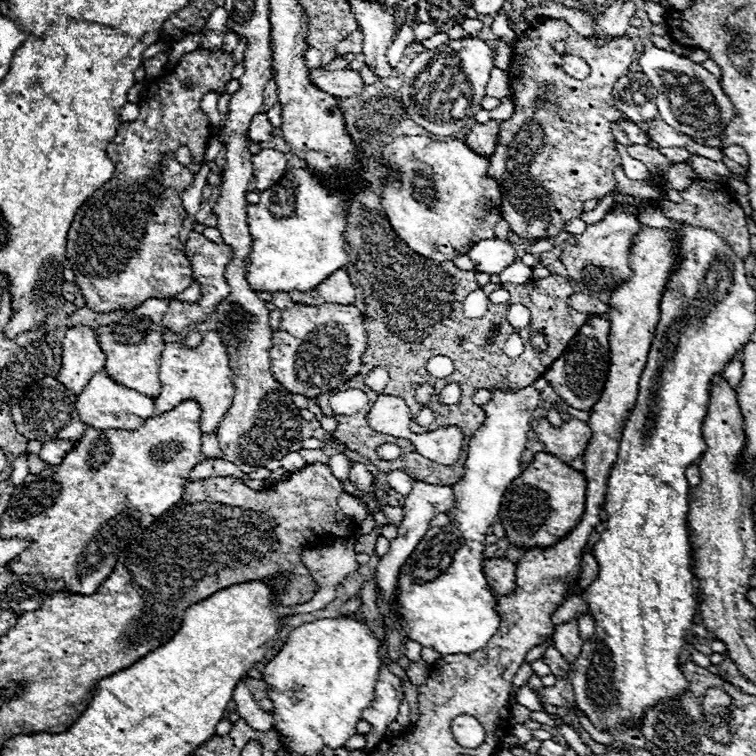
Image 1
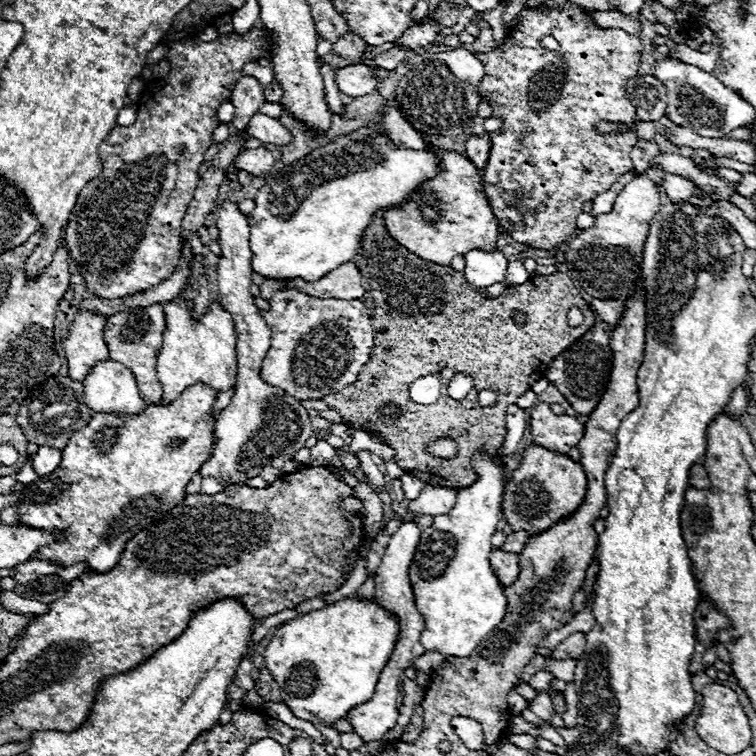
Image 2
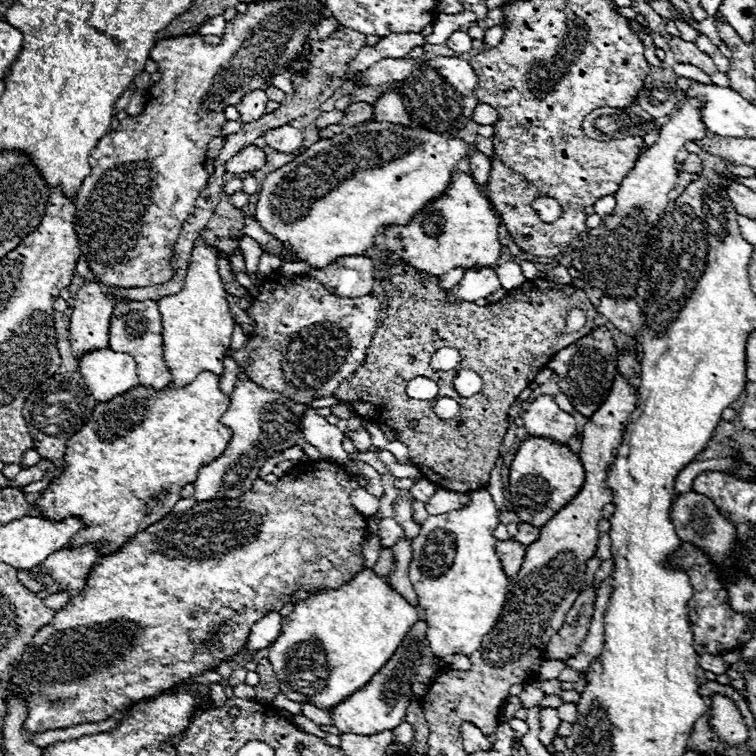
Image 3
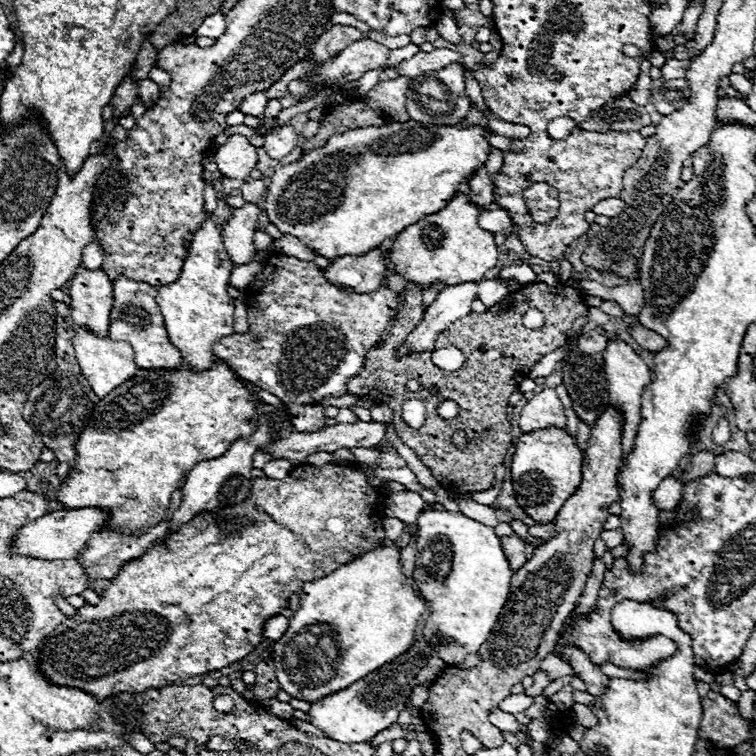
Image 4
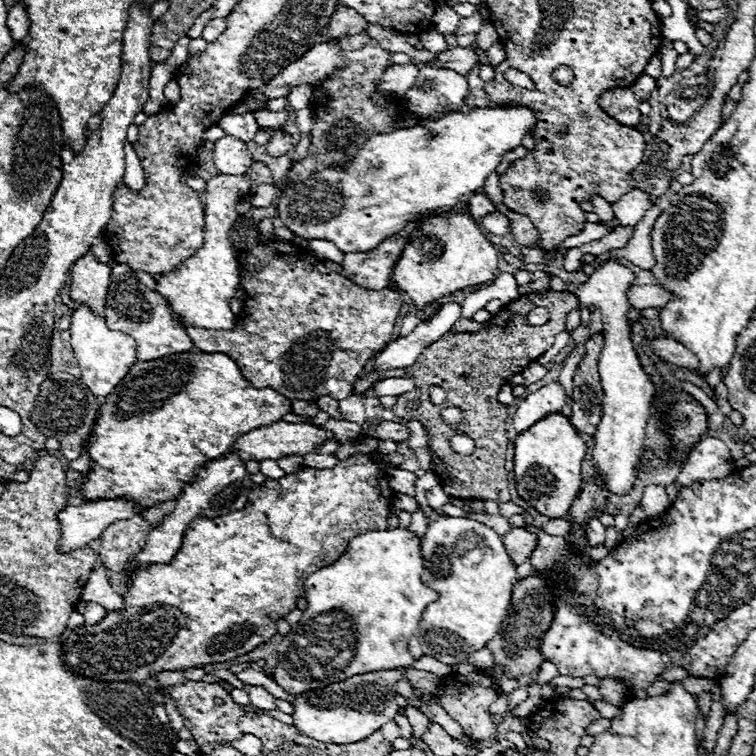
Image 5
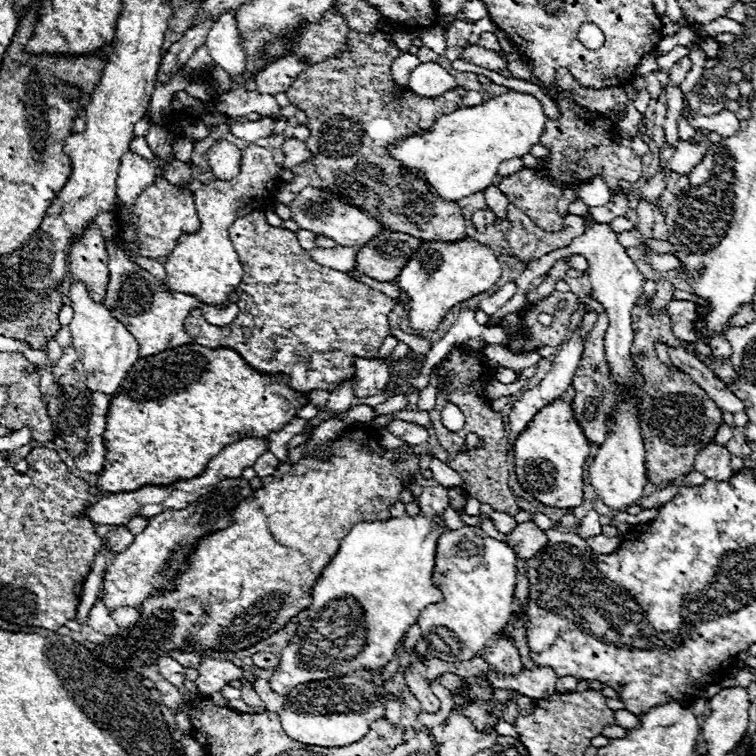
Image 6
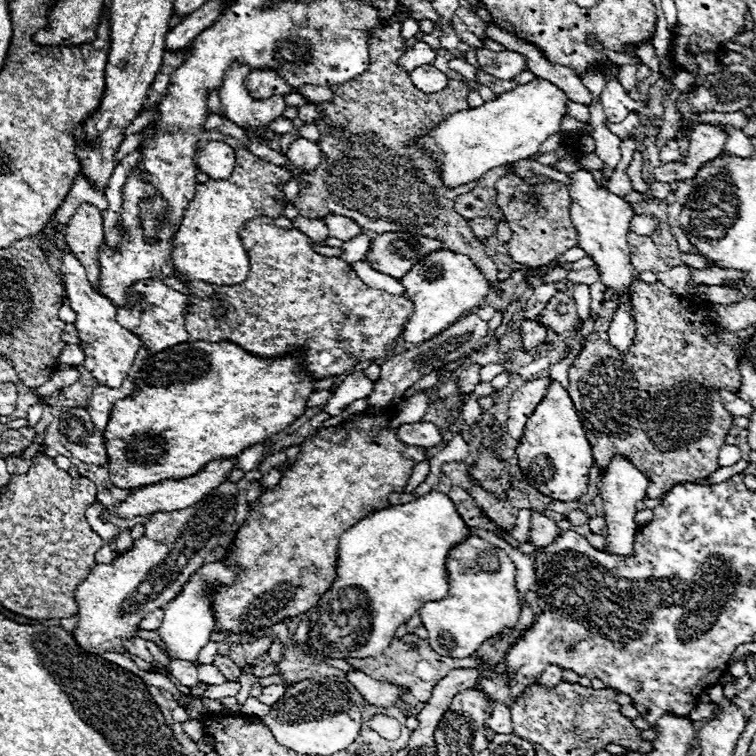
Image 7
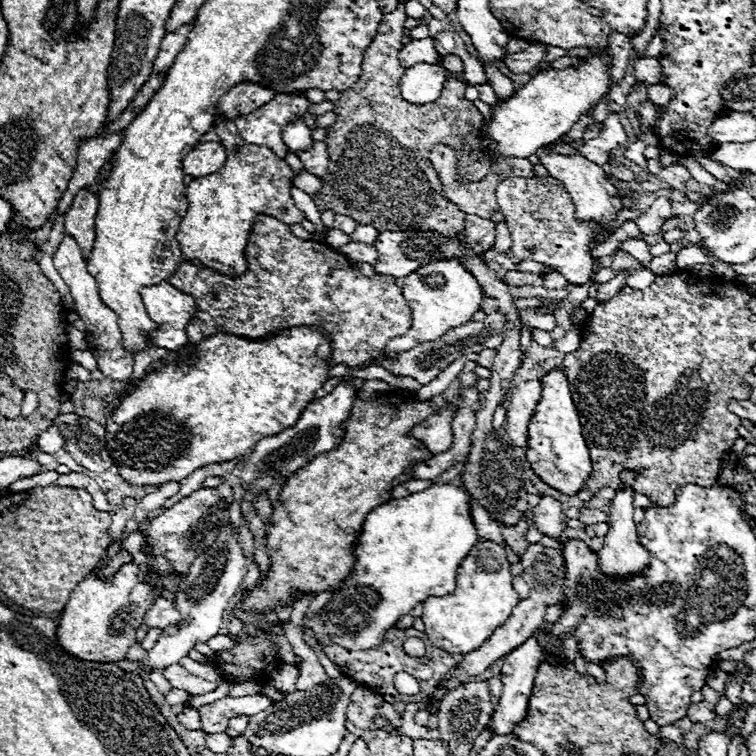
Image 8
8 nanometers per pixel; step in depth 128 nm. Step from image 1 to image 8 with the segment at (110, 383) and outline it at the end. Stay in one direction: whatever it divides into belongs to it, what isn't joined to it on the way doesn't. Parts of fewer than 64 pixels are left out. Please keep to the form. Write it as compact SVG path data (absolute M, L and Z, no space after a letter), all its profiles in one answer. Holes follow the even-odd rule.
M64 234L56 254L54 254L54 266L60 272L62 280L68 284L70 294L74 298L74 308L78 312L78 316L86 322L86 340L88 340L88 350L98 358L98 366L100 372L106 378L112 380L126 380L132 374L132 364L134 358L130 352L126 352L120 344L122 344L122 332L118 328L118 316L100 300L98 296L98 286L96 280L88 274L86 270L86 260L78 248L78 244L74 242L72 236Z

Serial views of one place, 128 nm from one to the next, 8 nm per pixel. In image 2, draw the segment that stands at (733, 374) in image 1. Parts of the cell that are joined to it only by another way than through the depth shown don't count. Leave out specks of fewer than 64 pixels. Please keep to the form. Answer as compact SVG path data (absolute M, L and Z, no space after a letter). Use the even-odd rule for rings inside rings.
M738 388L738 390L734 390L732 400L730 400L726 412L730 416L736 416L738 418L738 416L744 414L744 408L746 408L746 392L744 392L744 388Z

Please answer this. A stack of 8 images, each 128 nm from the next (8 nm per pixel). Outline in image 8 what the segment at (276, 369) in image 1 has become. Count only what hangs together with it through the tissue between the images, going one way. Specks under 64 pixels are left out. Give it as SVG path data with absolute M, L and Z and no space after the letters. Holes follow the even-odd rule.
M258 214L254 218L248 244L246 244L246 264L248 264L248 272L244 276L238 276L238 280L230 280L220 272L196 266L192 260L182 260L178 272L170 276L168 282L186 294L192 294L198 304L198 312L194 320L190 320L190 324L186 326L186 334L190 342L196 344L218 332L228 332L246 338L264 338L270 332L280 328L302 326L302 324L320 326L332 338L330 364L332 366L346 364L350 368L356 368L368 360L380 358L384 354L384 346L388 340L402 336L406 330L410 330L412 310L406 304L402 296L402 288L396 284L394 278L380 276L380 274L376 274L374 278L362 276L346 256L338 254L338 250L330 248L328 244L296 238L290 232L290 228L284 222L276 220L274 216Z

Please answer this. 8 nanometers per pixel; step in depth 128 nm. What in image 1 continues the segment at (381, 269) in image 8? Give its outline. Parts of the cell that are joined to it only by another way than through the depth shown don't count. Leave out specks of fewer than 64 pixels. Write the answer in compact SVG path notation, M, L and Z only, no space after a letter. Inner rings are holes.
M342 268L318 284L318 288L312 288L310 292L290 292L290 296L294 302L304 304L352 304L356 300L356 288L348 272Z

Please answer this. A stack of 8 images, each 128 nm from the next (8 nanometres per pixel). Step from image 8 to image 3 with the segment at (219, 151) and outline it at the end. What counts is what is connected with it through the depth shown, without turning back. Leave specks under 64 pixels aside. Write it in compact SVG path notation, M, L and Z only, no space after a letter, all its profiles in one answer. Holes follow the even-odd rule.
M254 144L238 150L228 162L226 162L226 172L232 172L234 176L248 176L254 170L262 168L266 164L266 154L264 150L256 148Z

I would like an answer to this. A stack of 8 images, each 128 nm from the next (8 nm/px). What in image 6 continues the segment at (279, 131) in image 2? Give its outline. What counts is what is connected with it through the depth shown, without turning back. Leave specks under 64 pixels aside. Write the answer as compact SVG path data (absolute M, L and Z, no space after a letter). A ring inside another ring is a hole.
M290 138L284 146L282 146L282 152L284 152L284 162L282 162L282 168L288 168L288 170L294 170L298 164L310 160L310 150L306 148L304 142L298 142L294 138Z

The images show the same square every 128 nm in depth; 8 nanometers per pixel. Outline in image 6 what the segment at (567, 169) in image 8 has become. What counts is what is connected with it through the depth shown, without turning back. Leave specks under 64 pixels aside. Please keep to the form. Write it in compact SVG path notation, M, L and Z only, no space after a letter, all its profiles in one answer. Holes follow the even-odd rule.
M592 214L584 216L584 220L586 220L586 232L582 236L578 236L578 240L572 240L572 244L568 248L554 250L548 256L544 256L542 260L528 262L526 270L516 278L518 292L522 296L526 296L532 280L536 276L544 276L552 268L552 262L558 262L570 254L584 256L588 260L588 276L592 282L592 294L590 296L606 308L608 320L610 320L610 326L608 326L606 336L604 336L604 352L606 352L606 360L610 362L610 368L612 368L612 378L618 382L628 382L628 384L636 384L636 382L642 384L644 380L642 380L642 376L638 376L634 362L632 362L632 354L630 354L632 340L634 340L634 328L632 328L632 314L630 312L636 306L638 296L642 294L644 276L640 274L640 270L636 268L632 258L626 254L626 248L618 242L618 232L614 232L610 228L610 224L594 222Z

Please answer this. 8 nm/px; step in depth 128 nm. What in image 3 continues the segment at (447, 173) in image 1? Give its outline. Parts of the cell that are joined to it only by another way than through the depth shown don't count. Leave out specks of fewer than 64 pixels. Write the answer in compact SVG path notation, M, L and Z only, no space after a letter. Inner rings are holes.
M388 90L378 96L378 100L374 102L374 116L378 122L392 124L406 124L406 120L410 120L398 90ZM456 170L452 174L452 184L436 202L430 202L422 212L418 212L408 226L390 226L384 234L386 248L400 260L406 260L420 272L442 276L450 268L462 268L466 272L470 268L496 266L502 252L498 228L500 218L494 214L484 192L472 176Z

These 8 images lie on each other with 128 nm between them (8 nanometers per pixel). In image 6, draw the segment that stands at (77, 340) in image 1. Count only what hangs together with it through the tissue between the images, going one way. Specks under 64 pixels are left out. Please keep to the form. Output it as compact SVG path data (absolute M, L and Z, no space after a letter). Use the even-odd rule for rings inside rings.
M96 222L84 228L82 236L70 246L68 258L72 278L82 280L90 296L102 302L108 284L108 256L104 236Z

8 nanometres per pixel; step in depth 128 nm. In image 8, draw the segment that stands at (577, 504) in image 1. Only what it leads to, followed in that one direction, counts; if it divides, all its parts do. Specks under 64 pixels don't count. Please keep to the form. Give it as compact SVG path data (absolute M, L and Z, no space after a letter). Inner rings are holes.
M550 370L542 376L542 398L534 412L534 418L528 424L528 450L526 458L532 470L552 488L574 496L584 488L584 482L590 476L592 462L582 436L582 426L578 420L578 410L572 402L572 392L562 370Z

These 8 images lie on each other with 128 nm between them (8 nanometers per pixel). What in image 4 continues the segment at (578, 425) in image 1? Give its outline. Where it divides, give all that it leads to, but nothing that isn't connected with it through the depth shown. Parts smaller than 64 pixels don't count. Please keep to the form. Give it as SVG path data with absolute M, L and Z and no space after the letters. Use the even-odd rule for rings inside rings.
M546 388L534 398L530 398L520 412L518 418L518 428L522 432L532 432L540 428L566 428L566 416L564 416L564 406L560 398L556 396L556 390Z

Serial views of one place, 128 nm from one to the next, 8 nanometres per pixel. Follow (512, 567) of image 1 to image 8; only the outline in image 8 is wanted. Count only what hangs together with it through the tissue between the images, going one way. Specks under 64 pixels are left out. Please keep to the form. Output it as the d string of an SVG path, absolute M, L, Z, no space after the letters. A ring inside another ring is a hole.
M542 496L538 506L534 508L534 526L544 534L558 538L562 530L566 528L566 516L562 512L562 506L552 496Z

